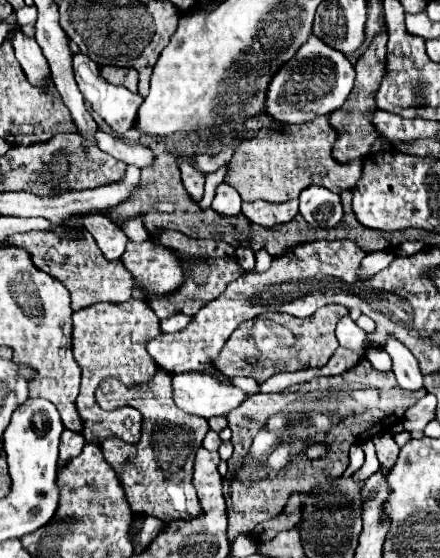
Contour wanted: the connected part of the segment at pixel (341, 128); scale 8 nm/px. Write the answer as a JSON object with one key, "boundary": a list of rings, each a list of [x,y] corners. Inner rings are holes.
{"boundary":[[[381,31],[381,35],[371,43],[371,47],[361,55],[361,59],[355,65],[357,79],[355,79],[355,87],[351,91],[351,97],[347,97],[347,101],[329,117],[329,125],[335,127],[335,131],[339,133],[339,137],[335,141],[335,149],[333,149],[335,161],[349,163],[355,157],[365,157],[371,151],[371,141],[379,139],[379,133],[375,133],[375,125],[371,125],[371,109],[377,109],[375,89],[379,89],[379,81],[383,79],[383,69],[387,63],[385,43],[387,43],[387,33]]]}

